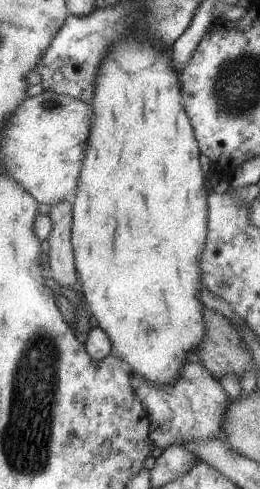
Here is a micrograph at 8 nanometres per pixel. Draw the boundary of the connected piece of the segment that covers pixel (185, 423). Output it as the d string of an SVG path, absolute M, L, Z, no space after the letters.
M185 362L174 383L158 385L144 378L134 378L130 374L133 392L152 423L154 432L150 432L150 441L163 450L180 445L191 439L222 438L223 423L227 418L227 407L232 402L223 390L219 380L204 369L202 363Z

